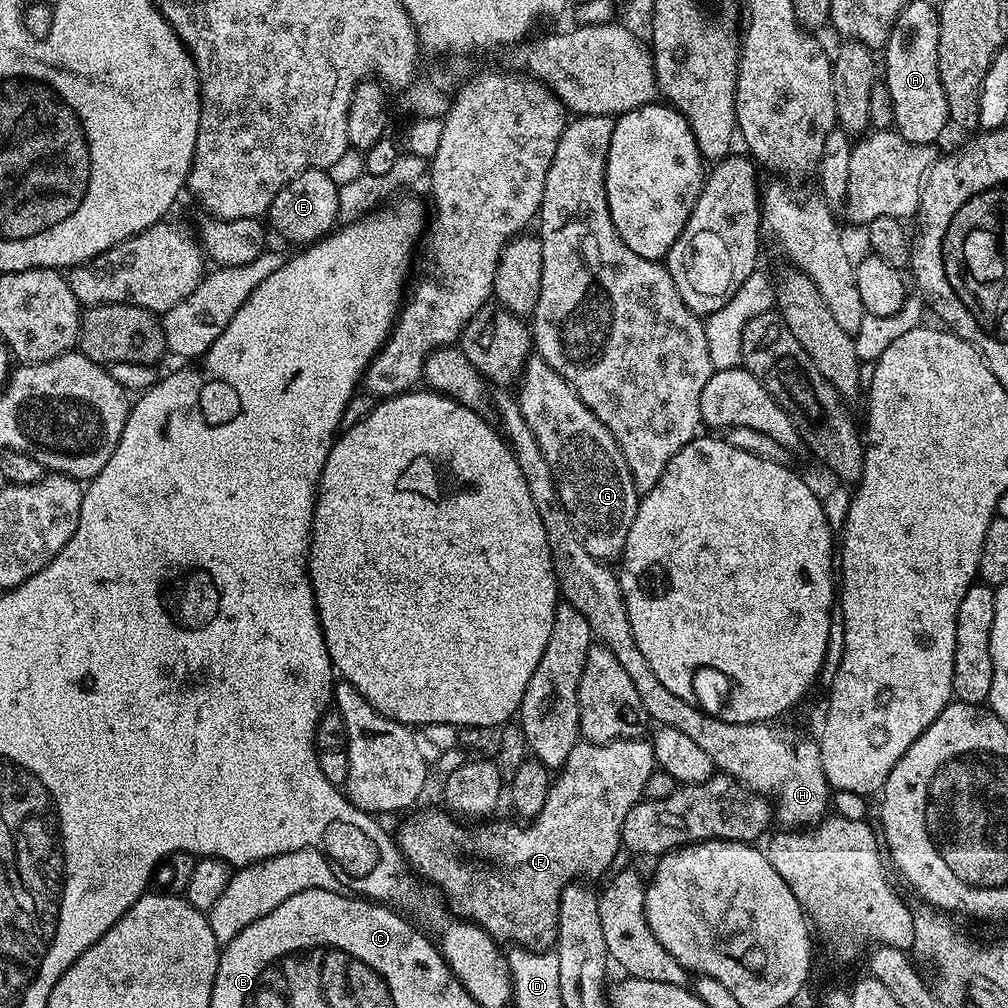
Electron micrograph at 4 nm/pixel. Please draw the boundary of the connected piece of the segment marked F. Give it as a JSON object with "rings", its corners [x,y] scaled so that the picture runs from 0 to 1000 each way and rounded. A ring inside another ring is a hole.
{"rings":[[[642,733],[606,734],[600,738],[573,736],[545,777],[542,800],[538,800],[536,807],[523,815],[507,817],[504,813],[492,813],[476,815],[467,829],[456,818],[459,816],[455,813],[429,800],[424,804],[415,804],[419,806],[410,805],[410,810],[398,819],[397,826],[392,826],[391,832],[406,862],[418,874],[436,883],[443,900],[451,908],[452,905],[456,908],[453,910],[485,925],[493,935],[505,933],[504,937],[513,940],[539,944],[547,941],[552,935],[558,883],[576,870],[588,875],[610,855],[611,848],[617,845],[617,815],[621,815],[621,808],[625,808],[628,800],[635,797],[641,776],[650,765],[649,744]],[[467,845],[488,857],[471,857],[463,853],[460,849]]]}

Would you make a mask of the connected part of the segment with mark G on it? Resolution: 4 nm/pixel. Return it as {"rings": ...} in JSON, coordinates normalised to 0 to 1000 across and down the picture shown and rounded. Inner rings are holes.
{"rings":[[[525,356],[514,378],[515,385],[516,406],[526,427],[530,427],[530,435],[534,435],[534,442],[538,442],[542,462],[546,462],[546,470],[550,470],[554,494],[577,542],[585,546],[590,556],[614,557],[619,550],[621,530],[629,518],[633,489],[629,482],[629,474],[625,470],[625,462],[621,462],[621,454],[613,438],[605,431],[605,427],[601,427],[599,420],[579,402],[577,395],[573,395],[565,379],[562,379],[562,375],[558,375],[558,371],[554,371],[554,367],[547,365],[540,357]]]}

